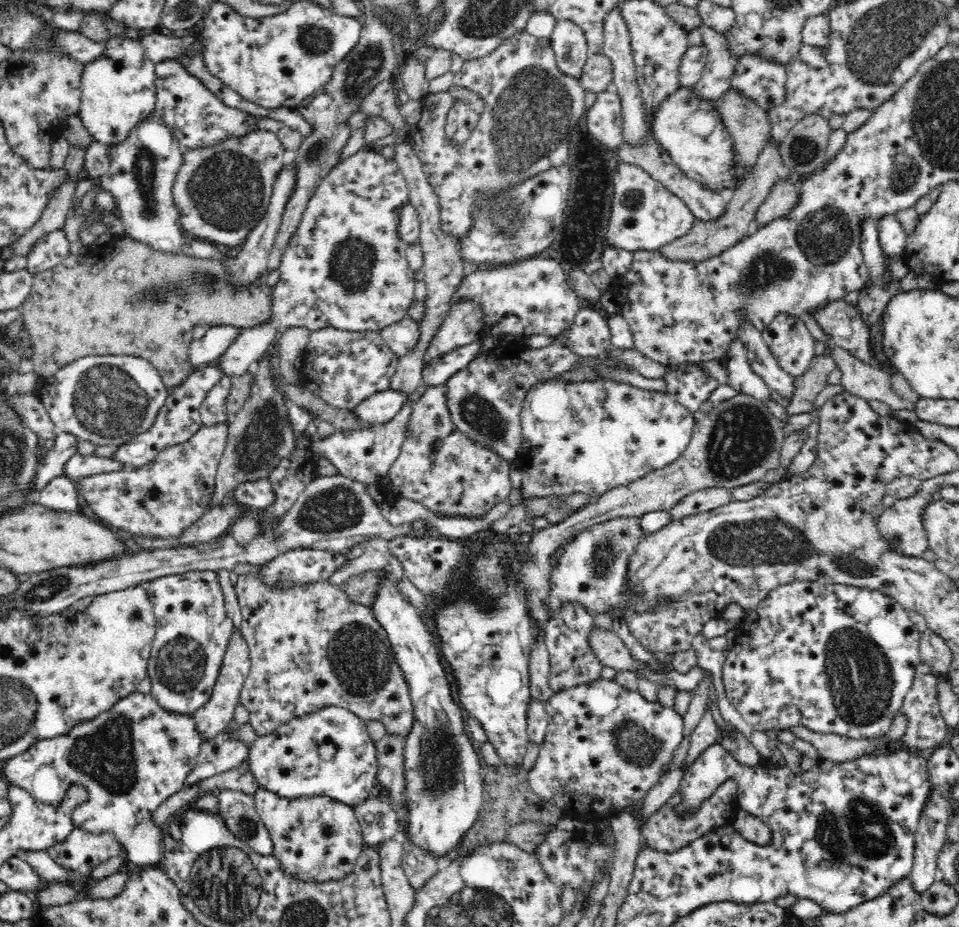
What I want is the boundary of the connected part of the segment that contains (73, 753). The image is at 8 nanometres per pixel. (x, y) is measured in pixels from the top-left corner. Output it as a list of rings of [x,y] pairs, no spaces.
[[[134,692],[114,702],[110,710],[78,722],[66,734],[40,740],[23,754],[10,758],[1,776],[47,805],[60,804],[70,787],[82,785],[86,789],[86,800],[74,807],[71,817],[75,826],[94,834],[114,833],[116,841],[122,843],[126,860],[138,868],[149,868],[161,865],[164,851],[164,827],[154,825],[150,818],[162,802],[186,787],[186,777],[196,766],[202,742],[193,715],[170,712],[162,708],[151,693]]]

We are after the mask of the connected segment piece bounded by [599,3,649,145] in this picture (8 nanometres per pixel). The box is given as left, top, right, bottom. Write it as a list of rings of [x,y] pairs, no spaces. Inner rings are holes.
[[[619,3],[611,12],[606,14],[603,23],[604,45],[599,54],[602,54],[611,61],[613,67],[613,89],[621,98],[622,113],[622,137],[625,143],[638,145],[648,135],[646,121],[644,121],[644,107],[642,107],[642,97],[640,97],[640,88],[636,83],[636,70],[632,58],[631,37],[622,17],[622,3]]]

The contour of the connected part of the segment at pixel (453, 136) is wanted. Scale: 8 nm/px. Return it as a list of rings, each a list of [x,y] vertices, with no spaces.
[[[452,86],[448,93],[457,100],[449,110],[445,136],[455,148],[470,140],[485,107],[485,100],[469,88]]]

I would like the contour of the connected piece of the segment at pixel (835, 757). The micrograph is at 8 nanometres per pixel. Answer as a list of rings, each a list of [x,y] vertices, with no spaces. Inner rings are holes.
[[[902,712],[893,720],[890,732],[878,739],[853,739],[837,734],[820,734],[804,726],[792,727],[798,740],[813,746],[822,760],[833,762],[854,761],[865,755],[878,755],[899,745],[899,740],[907,729],[907,714]]]

